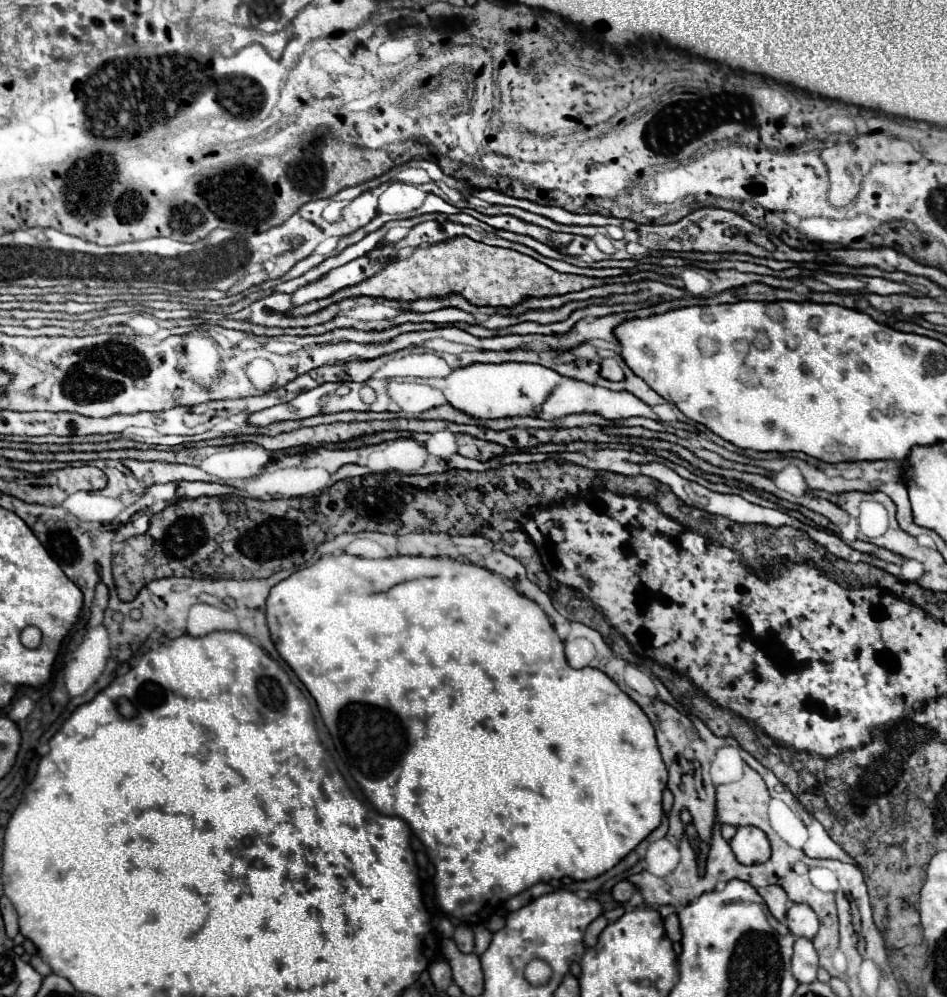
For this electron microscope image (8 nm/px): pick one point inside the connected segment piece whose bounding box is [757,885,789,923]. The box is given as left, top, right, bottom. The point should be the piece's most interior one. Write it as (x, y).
(776, 899)

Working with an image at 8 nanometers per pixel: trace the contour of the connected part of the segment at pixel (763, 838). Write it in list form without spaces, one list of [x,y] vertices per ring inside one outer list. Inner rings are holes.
[[[739,827],[731,839],[731,849],[743,865],[765,863],[771,857],[771,847],[767,835],[757,827]]]

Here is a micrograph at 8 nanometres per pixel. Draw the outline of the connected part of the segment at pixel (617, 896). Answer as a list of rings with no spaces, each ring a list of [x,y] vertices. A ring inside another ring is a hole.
[[[619,881],[615,887],[613,887],[613,899],[617,901],[617,903],[627,903],[629,899],[631,899],[631,895],[633,895],[633,891],[635,891],[635,887],[633,885],[629,885],[629,881]]]

